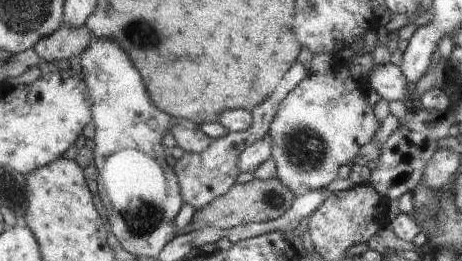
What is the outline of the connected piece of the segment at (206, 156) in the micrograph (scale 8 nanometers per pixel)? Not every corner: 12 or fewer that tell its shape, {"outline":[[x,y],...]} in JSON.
{"outline":[[294,63],[273,99],[251,110],[249,129],[227,132],[174,172],[195,212],[224,196],[237,160],[268,133],[279,104],[305,77]]}

